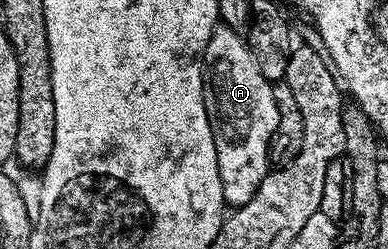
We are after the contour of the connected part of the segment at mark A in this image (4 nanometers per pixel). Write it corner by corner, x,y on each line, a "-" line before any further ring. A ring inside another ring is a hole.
217,24
212,38
204,48
202,58
204,74
204,102
206,115
210,119
210,131
214,135
214,147
218,151
218,175
222,179
222,195
229,206
235,207
250,203
254,191
258,191
258,183
270,171
268,163
268,140
278,127
278,103
274,103
273,82
262,75
250,47
235,33
229,25

